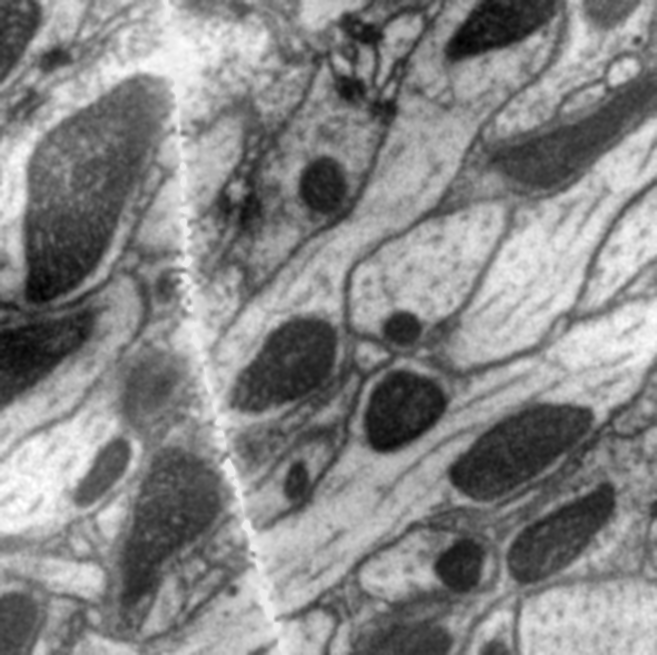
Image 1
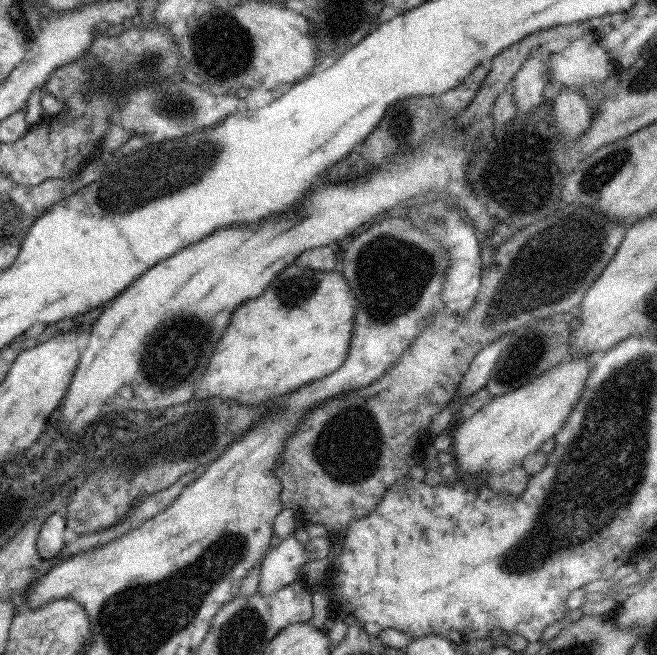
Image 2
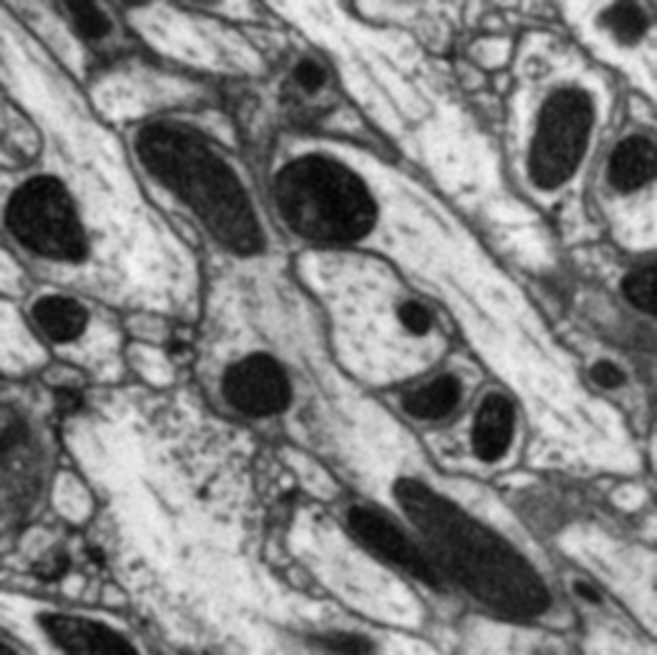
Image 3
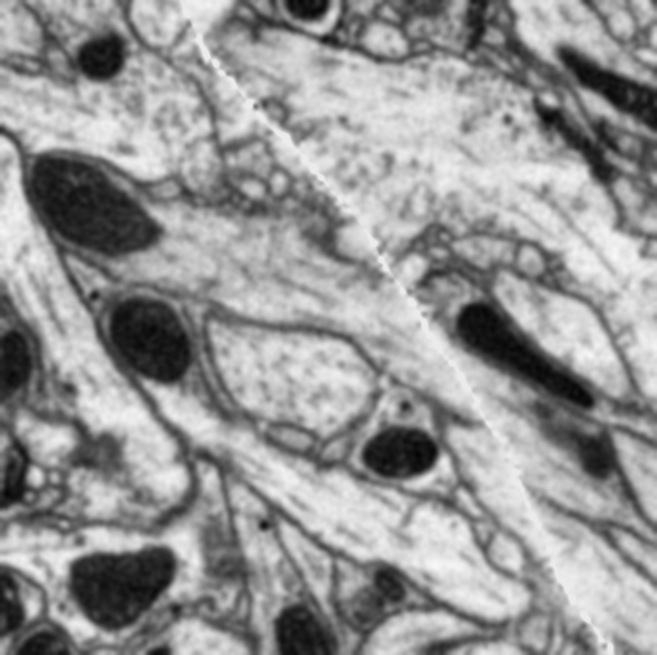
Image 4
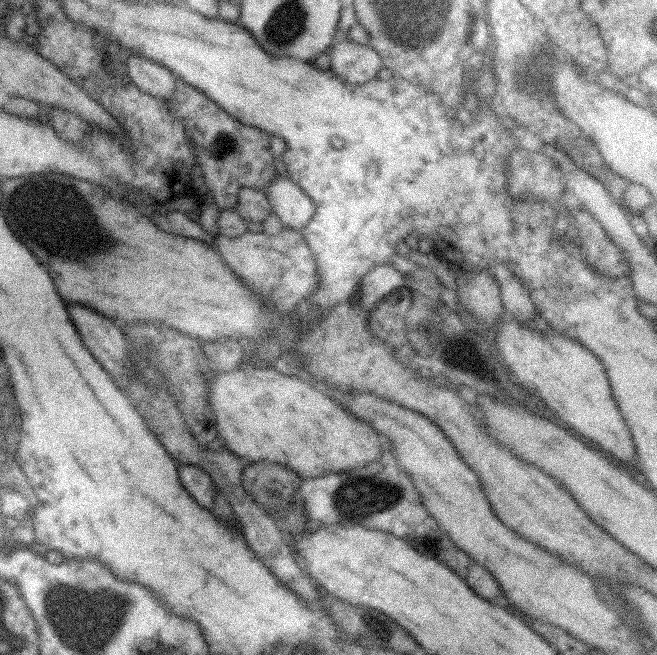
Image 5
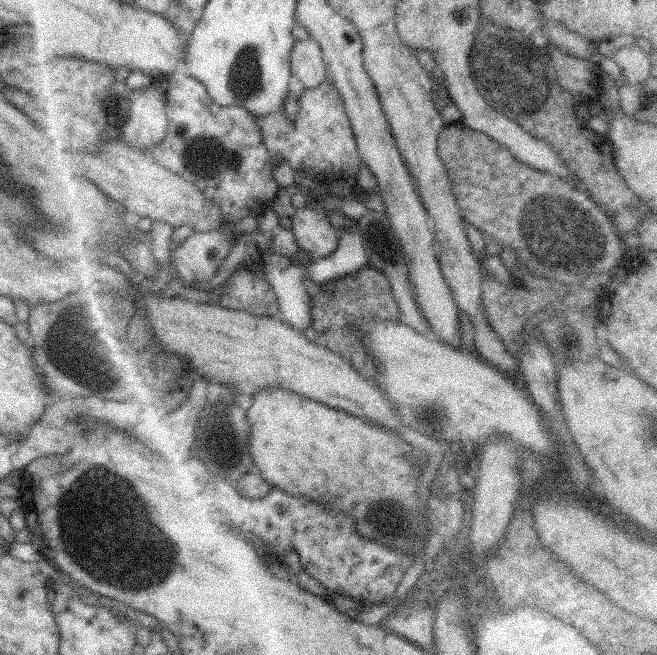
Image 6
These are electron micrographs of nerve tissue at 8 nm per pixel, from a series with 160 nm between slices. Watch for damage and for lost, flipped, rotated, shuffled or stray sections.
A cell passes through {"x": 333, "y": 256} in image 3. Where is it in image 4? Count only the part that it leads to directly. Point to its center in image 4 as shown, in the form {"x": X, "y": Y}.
{"x": 314, "y": 382}

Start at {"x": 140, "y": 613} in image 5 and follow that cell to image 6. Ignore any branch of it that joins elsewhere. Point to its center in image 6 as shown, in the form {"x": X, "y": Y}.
{"x": 91, "y": 642}

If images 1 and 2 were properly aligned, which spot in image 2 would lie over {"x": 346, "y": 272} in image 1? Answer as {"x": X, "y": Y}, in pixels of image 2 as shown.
{"x": 335, "y": 355}

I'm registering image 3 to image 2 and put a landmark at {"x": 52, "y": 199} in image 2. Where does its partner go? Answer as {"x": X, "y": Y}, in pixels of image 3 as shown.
{"x": 443, "y": 46}

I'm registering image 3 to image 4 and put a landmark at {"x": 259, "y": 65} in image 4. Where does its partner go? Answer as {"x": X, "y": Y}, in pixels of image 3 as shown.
{"x": 65, "y": 357}

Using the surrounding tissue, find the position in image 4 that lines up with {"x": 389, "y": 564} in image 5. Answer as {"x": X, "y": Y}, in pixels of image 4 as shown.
{"x": 406, "y": 530}

